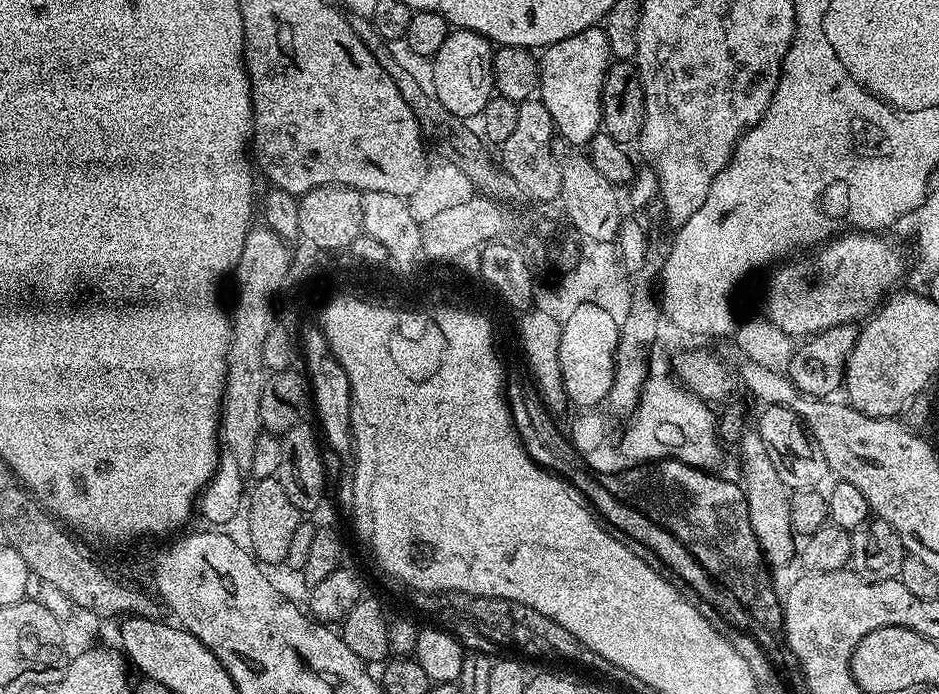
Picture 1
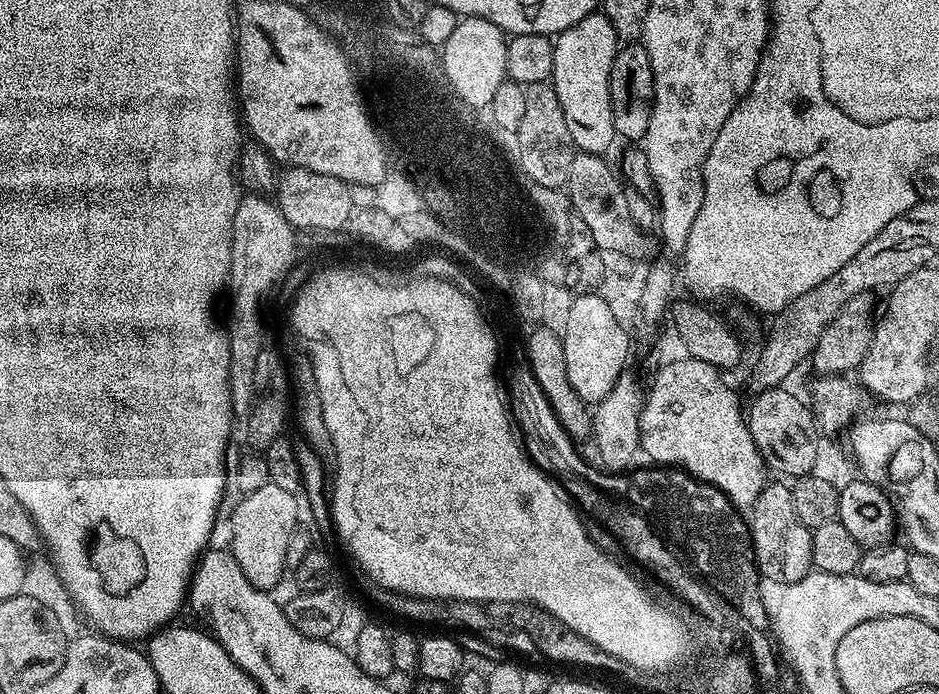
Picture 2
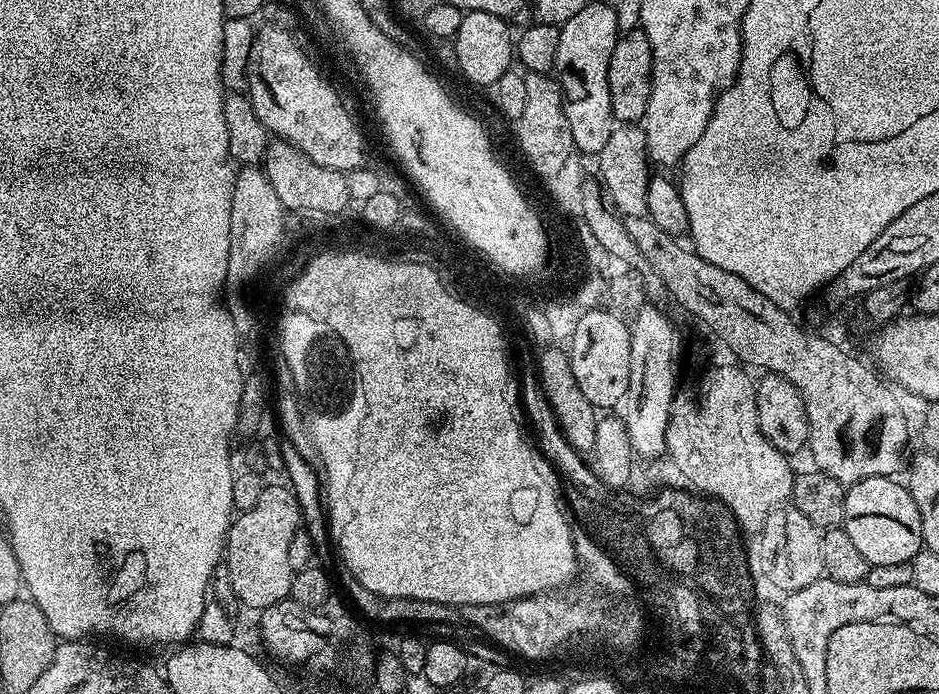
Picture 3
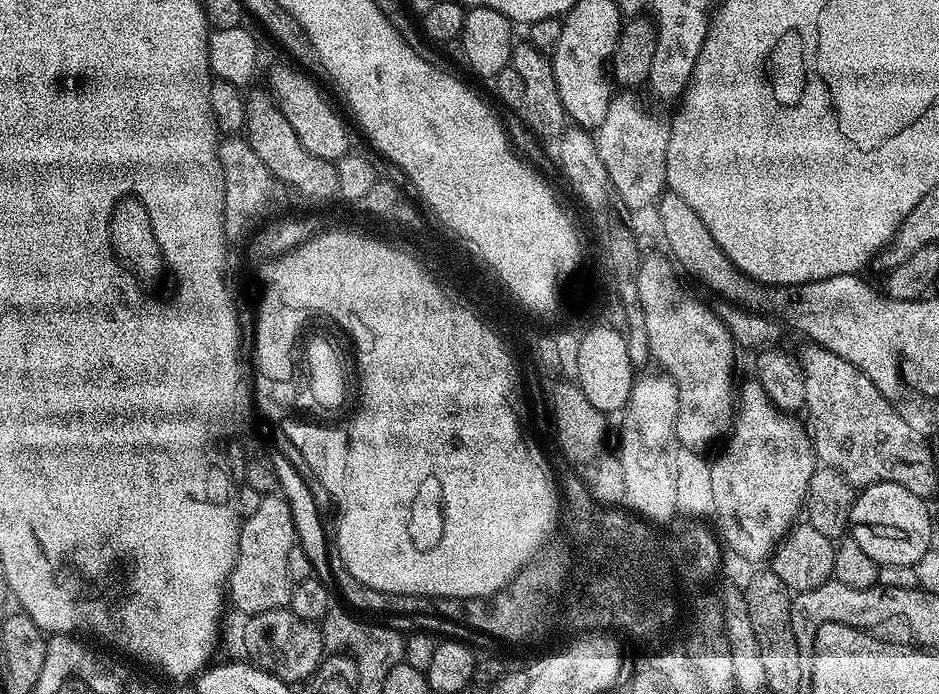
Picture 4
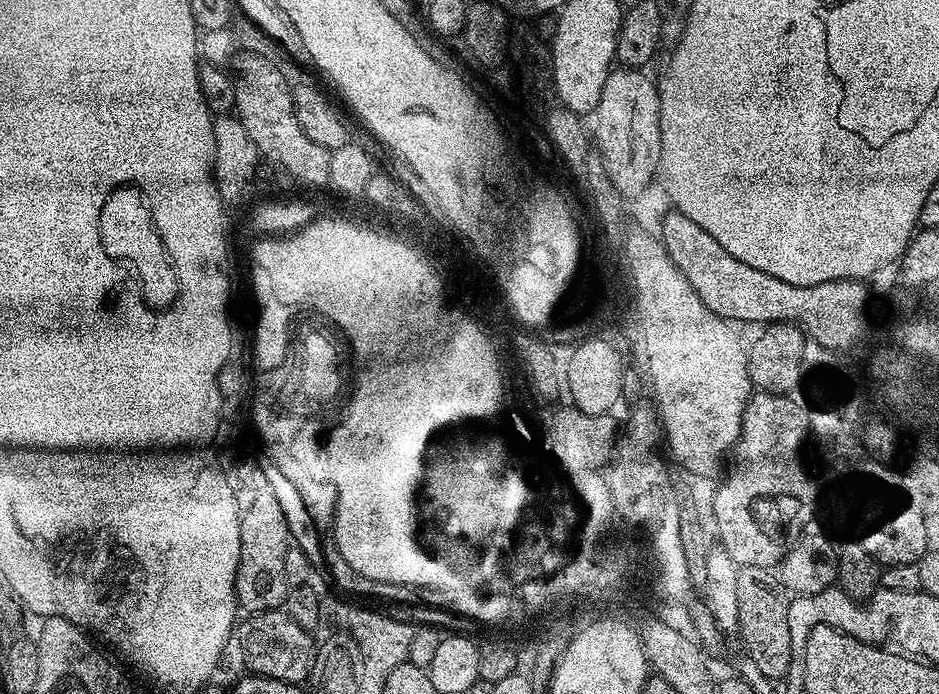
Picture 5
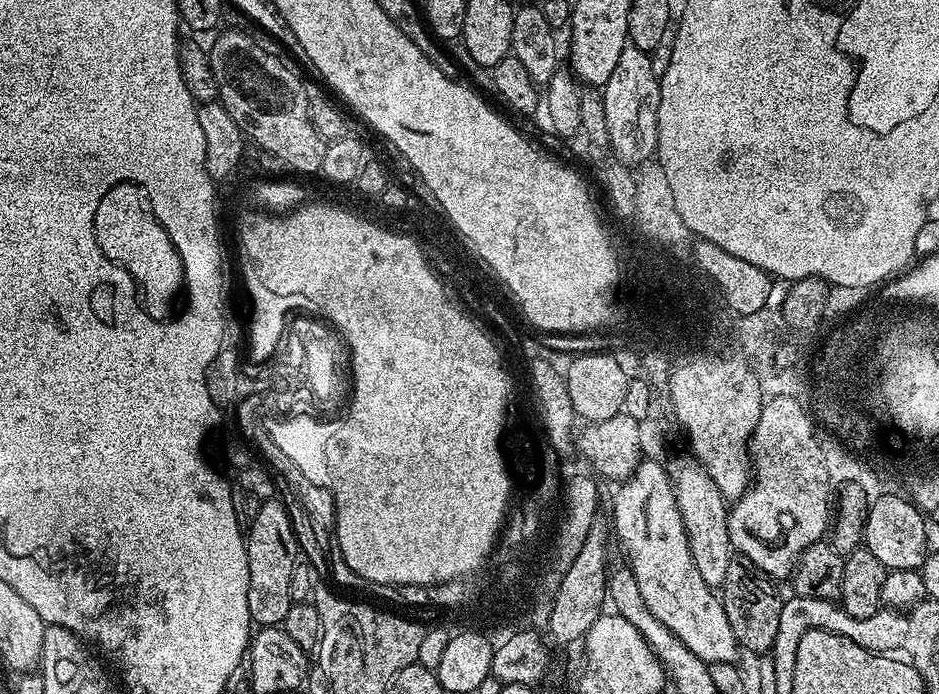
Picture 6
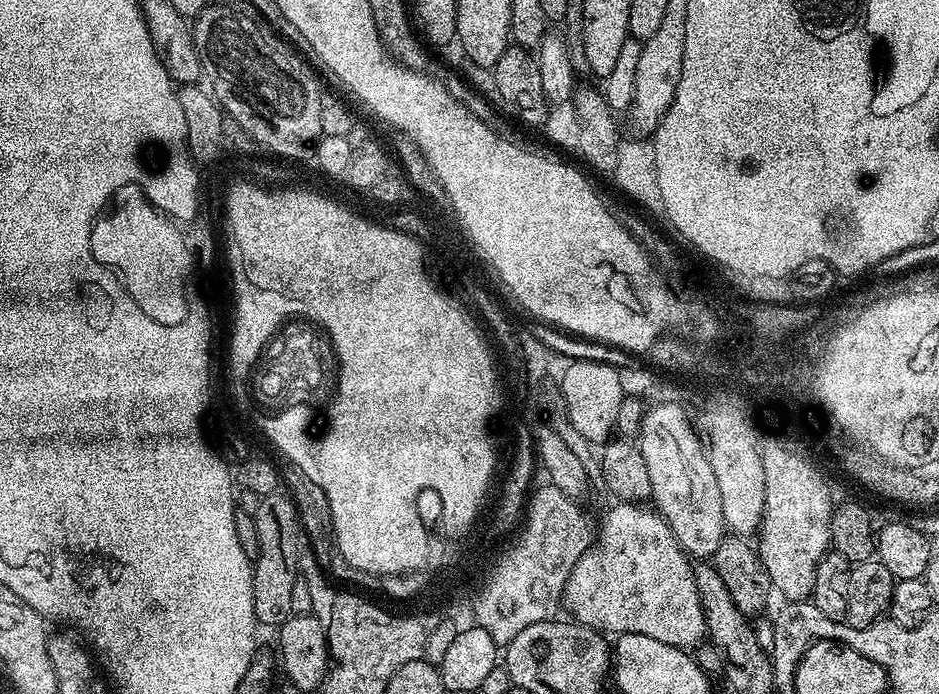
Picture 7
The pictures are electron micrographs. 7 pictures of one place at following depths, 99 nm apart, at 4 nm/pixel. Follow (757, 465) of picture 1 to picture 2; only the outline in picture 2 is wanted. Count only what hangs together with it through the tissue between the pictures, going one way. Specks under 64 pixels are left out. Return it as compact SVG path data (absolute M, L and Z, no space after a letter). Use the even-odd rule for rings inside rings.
M765 483L762 494L758 494L758 502L750 510L750 527L752 529L752 545L756 551L756 565L760 568L760 575L765 581L773 580L776 586L793 584L806 574L813 571L812 567L812 529L800 521L798 514L794 514L792 490L787 483Z

